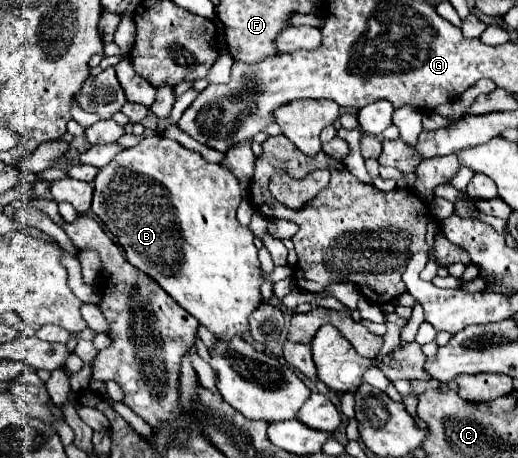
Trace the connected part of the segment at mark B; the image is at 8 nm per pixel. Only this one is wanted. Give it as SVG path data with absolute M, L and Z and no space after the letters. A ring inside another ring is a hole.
M143 137L135 147L117 153L111 163L99 169L93 181L91 211L105 223L105 227L117 237L125 249L125 257L131 265L145 271L155 279L185 311L189 311L199 323L203 323L215 337L231 339L249 331L247 317L261 303L259 285L263 281L281 281L293 275L289 265L275 267L267 279L261 273L257 249L253 245L253 233L243 227L235 213L243 201L239 181L223 165L205 161L199 153L185 149L167 137Z

